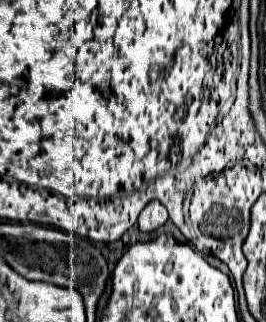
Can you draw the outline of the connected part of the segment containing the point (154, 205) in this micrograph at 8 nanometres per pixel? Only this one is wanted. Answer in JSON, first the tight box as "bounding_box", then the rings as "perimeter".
{"bounding_box":[138,200,168,232],"perimeter":[[[152,200],[146,204],[146,208],[140,212],[138,216],[138,226],[142,232],[152,232],[156,230],[158,226],[162,226],[164,222],[168,220],[168,210],[158,202],[158,200]]]}

